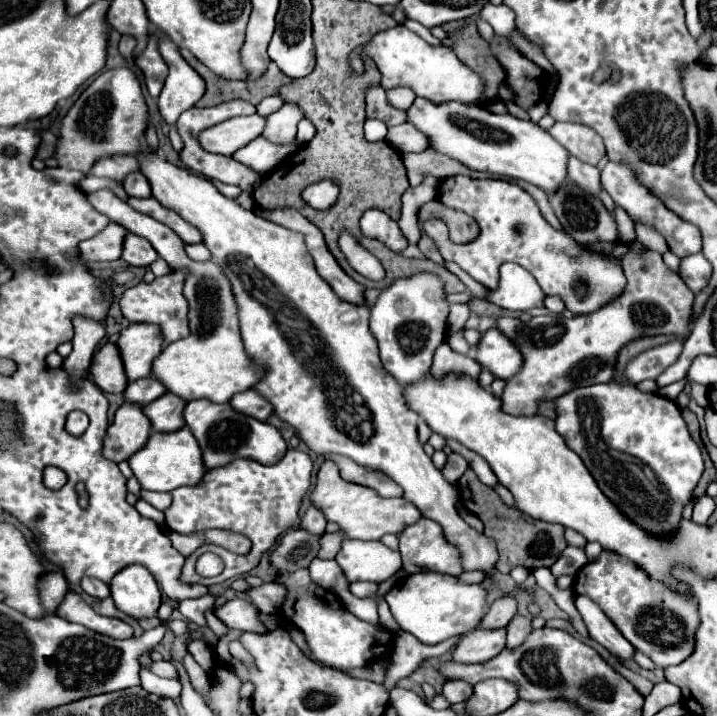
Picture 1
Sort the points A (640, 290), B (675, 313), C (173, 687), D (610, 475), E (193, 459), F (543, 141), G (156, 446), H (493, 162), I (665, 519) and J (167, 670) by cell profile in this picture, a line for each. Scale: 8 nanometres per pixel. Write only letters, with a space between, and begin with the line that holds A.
A B
C
D I
E G
F H
J

